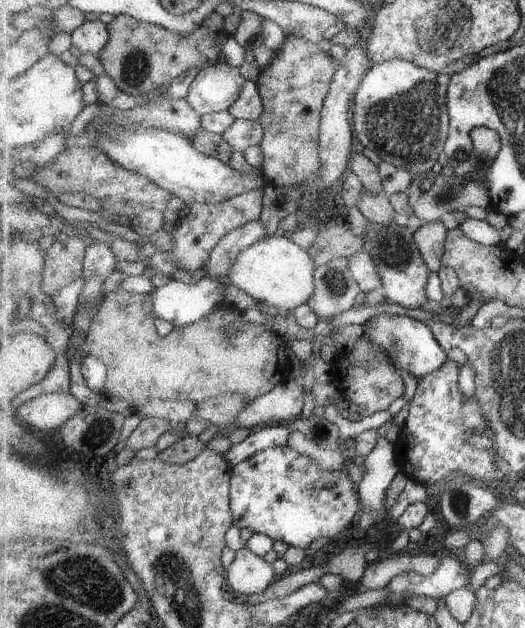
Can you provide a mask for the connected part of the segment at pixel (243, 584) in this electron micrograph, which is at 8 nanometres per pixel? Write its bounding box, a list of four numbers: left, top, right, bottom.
[226,547,278,599]

